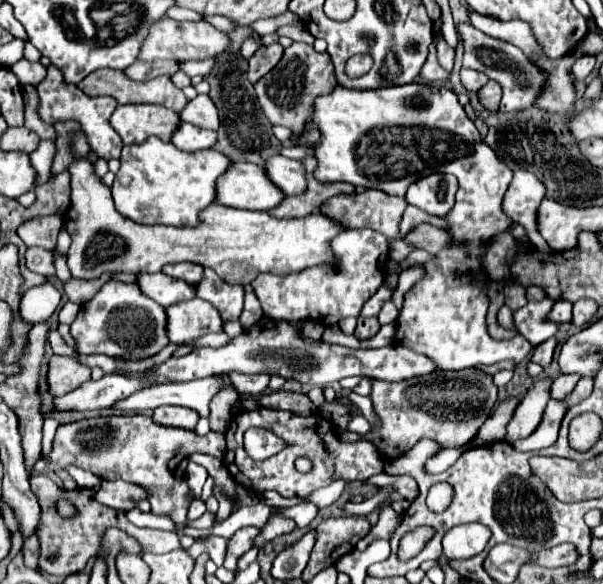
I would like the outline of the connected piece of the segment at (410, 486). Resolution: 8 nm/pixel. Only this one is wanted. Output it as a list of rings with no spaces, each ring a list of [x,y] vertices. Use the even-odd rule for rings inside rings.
[[[386,472],[372,477],[370,481],[366,481],[370,485],[376,485],[376,487],[384,487],[384,485],[394,485],[394,489],[398,491],[398,495],[406,501],[414,501],[416,495],[418,495],[418,485],[412,477],[406,477],[406,475],[388,475]]]

